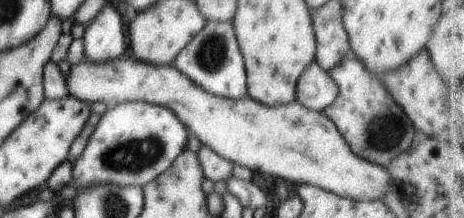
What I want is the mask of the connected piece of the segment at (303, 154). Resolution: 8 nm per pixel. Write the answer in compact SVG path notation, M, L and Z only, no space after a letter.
M124 56L106 63L90 63L84 59L76 65L71 65L70 73L66 76L66 87L70 95L90 105L102 102L106 103L108 108L112 108L125 102L140 101L165 106L178 117L187 130L196 135L202 144L214 150L217 155L232 163L245 166L253 173L267 177L271 181L280 180L286 183L298 183L300 186L303 184L317 186L339 197L357 202L383 201L388 191L393 190L390 173L385 168L354 155L350 145L338 132L336 125L325 114L308 109L297 101L288 105L268 107L249 96L240 97L240 99L216 97L180 73L175 66L158 67L138 60L132 61Z

